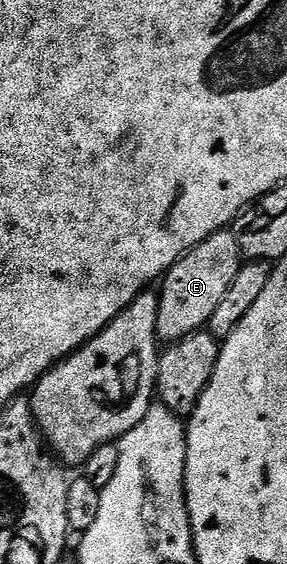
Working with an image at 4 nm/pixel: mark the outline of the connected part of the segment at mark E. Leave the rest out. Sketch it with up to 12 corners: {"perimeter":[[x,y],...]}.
{"perimeter":[[224,228],[162,279],[164,343],[202,331],[245,265]]}

